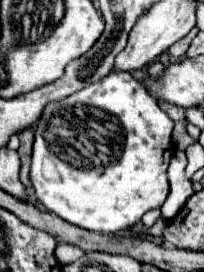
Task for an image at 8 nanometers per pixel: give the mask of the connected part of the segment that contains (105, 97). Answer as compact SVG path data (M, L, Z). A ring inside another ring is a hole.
M111 71L69 99L49 103L35 129L29 171L37 201L67 223L89 231L115 235L133 227L149 209L161 207L169 193L167 167L175 149L171 131L173 121L129 71Z

